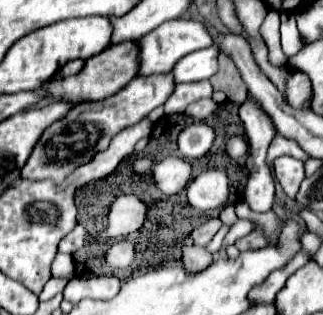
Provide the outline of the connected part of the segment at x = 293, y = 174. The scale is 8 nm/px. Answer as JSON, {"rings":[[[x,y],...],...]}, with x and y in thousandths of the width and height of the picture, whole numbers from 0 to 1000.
{"rings":[[[858,498],[845,511],[845,549],[858,562],[858,575],[870,581],[876,606],[889,613],[895,632],[913,638],[913,619],[920,619],[920,594],[932,587],[932,575],[944,568],[944,543],[938,543],[938,517],[926,505],[907,505],[907,498]]]}

